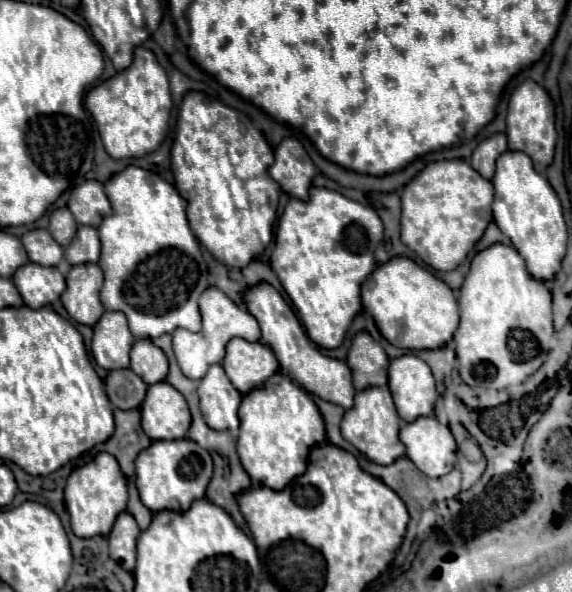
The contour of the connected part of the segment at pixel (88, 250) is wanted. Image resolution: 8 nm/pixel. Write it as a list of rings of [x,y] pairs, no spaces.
[[[81,225],[71,241],[71,245],[65,249],[65,257],[71,265],[75,263],[89,263],[89,261],[97,261],[99,259],[99,237],[97,237],[97,229],[95,227],[85,227]]]

